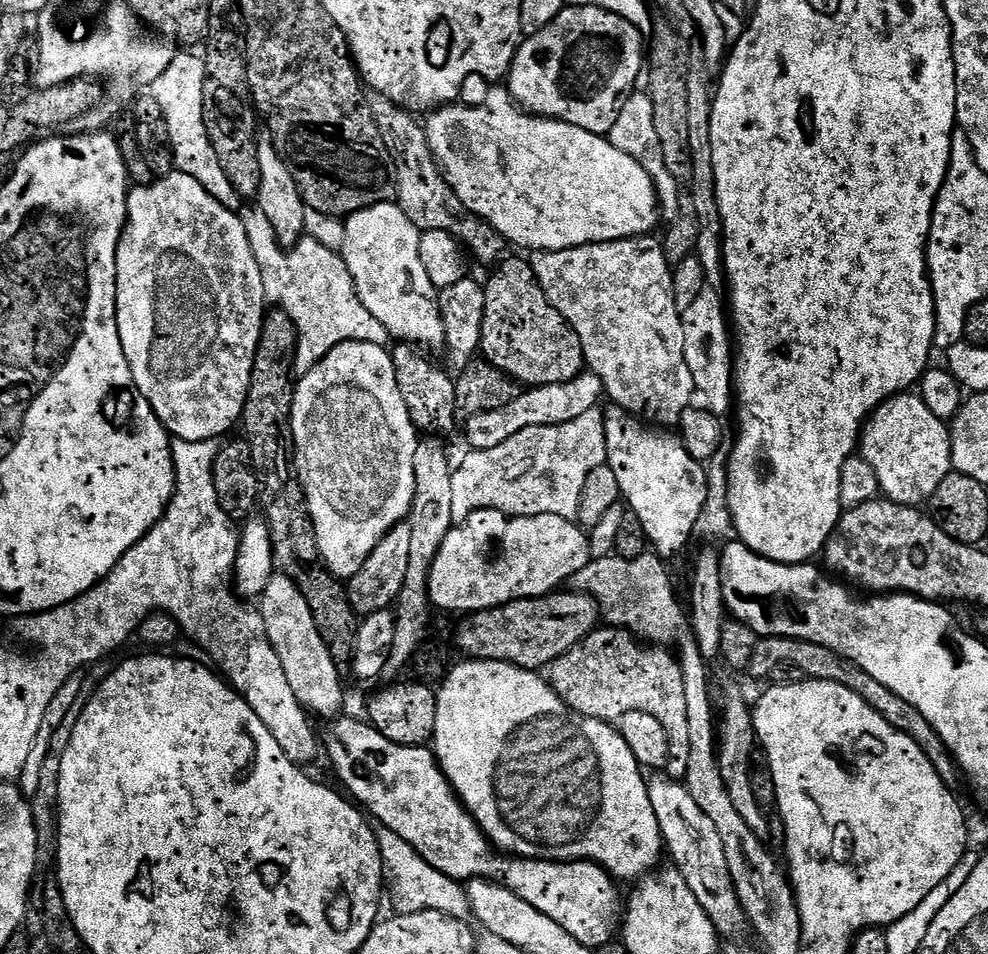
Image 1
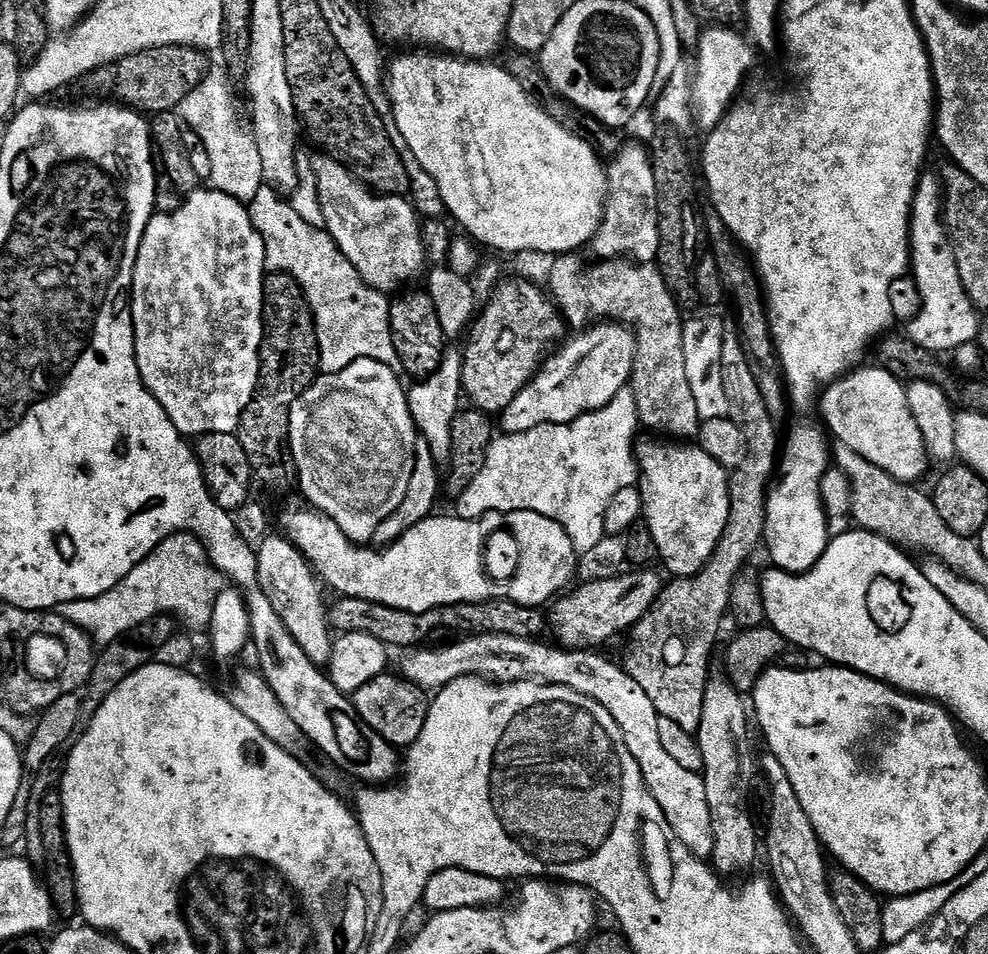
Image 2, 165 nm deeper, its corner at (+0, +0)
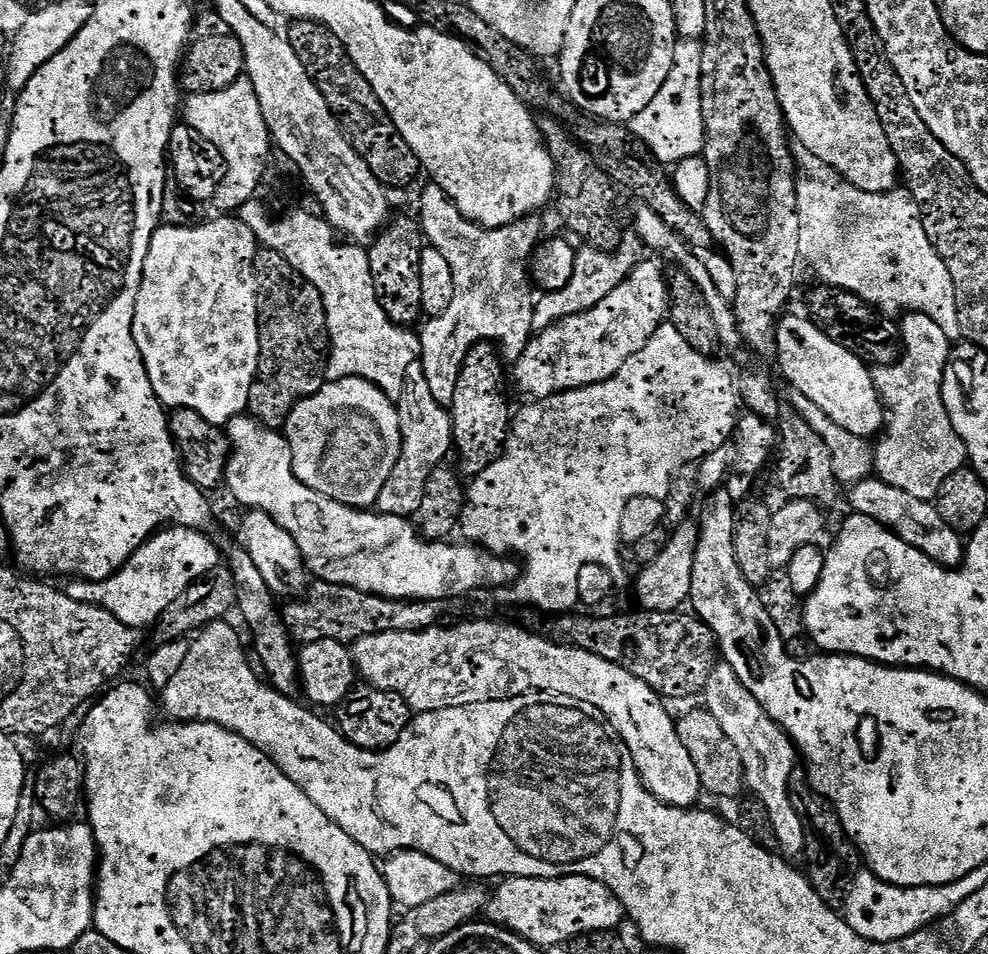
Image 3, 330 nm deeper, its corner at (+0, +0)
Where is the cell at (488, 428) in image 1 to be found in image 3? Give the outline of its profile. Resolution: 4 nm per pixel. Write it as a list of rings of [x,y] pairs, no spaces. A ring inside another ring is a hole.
[[[643,259],[631,273],[590,310],[582,314],[568,316],[557,324],[539,331],[524,345],[516,364],[516,384],[533,401],[549,400],[551,396],[559,396],[564,392],[573,392],[575,388],[585,388],[591,384],[604,384],[612,376],[618,374],[628,360],[636,360],[650,342],[650,338],[665,323],[670,312],[670,301],[668,299],[668,281],[666,272],[660,269],[656,260]]]

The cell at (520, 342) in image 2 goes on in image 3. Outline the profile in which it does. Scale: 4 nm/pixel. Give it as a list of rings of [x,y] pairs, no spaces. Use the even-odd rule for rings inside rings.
[[[481,342],[476,345],[474,348],[469,348],[468,356],[464,359],[464,363],[460,365],[458,369],[458,375],[455,377],[454,380],[454,387],[451,389],[452,392],[452,404],[450,403],[450,415],[452,417],[452,438],[454,441],[454,448],[455,451],[460,451],[458,454],[458,464],[466,464],[468,468],[470,468],[470,478],[478,477],[482,474],[482,470],[486,470],[491,464],[496,461],[499,456],[503,453],[505,443],[508,438],[508,433],[510,431],[510,412],[508,416],[508,400],[504,397],[504,392],[500,387],[504,384],[504,372],[500,369],[500,360],[498,357],[492,353],[493,345],[488,342]]]

